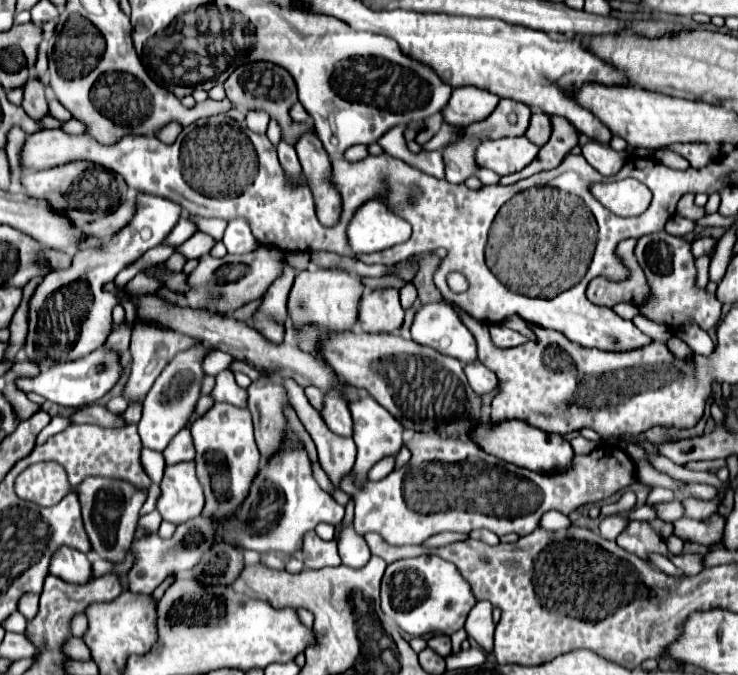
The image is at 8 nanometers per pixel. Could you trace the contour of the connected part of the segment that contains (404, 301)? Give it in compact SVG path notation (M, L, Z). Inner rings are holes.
M412 283L406 284L399 291L400 303L404 310L409 309L417 299L417 289Z

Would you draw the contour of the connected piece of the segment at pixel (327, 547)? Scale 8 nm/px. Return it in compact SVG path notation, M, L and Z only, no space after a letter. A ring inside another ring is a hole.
M314 531L304 535L302 561L306 569L322 569L322 567L338 567L340 555L336 549L336 541L324 541Z

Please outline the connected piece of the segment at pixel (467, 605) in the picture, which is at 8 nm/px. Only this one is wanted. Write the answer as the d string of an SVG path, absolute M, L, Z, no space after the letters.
M420 555L394 561L382 577L382 611L392 617L400 629L414 637L426 633L452 635L464 627L470 609L476 605L468 583L458 573L456 565L436 555Z

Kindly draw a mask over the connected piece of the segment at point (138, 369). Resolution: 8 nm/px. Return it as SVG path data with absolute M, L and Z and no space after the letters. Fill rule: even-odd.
M134 321L130 331L132 331L132 339L130 339L132 369L130 369L130 377L128 377L128 381L124 385L124 391L122 391L122 397L128 401L128 405L142 403L142 399L146 397L148 389L152 387L152 383L156 381L156 377L166 367L166 363L172 361L178 351L184 351L184 349L192 347L194 343L198 343L196 339L192 339L188 335L182 335L178 331L162 329L162 327L156 327L156 325L146 325L146 323L140 323L140 321Z

